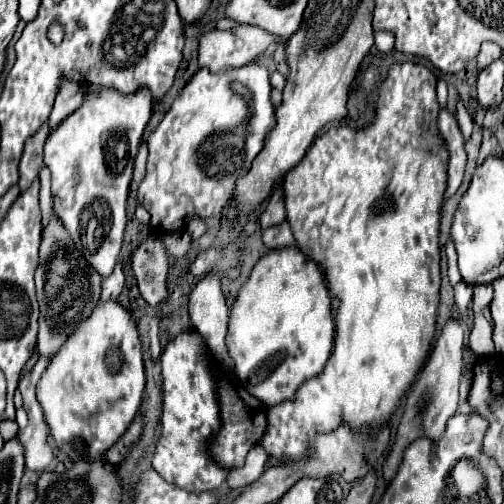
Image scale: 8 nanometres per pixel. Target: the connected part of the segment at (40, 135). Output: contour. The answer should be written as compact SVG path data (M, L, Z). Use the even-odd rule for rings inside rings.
M44 125L38 133L34 133L30 137L30 141L26 141L24 155L20 161L20 181L18 181L20 191L26 191L30 187L30 183L40 177L40 169L44 167L42 147L44 147L46 139L48 139L48 125Z

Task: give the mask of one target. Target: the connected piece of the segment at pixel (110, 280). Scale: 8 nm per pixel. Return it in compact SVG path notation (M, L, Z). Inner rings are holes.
M112 273L110 277L106 277L102 281L102 295L100 299L102 301L110 301L110 299L118 299L118 295L122 293L122 287L124 287L124 273Z

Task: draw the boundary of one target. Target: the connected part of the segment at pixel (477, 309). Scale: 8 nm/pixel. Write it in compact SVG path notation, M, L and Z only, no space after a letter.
M474 285L474 313L482 313L482 307L486 307L492 299L492 285Z

